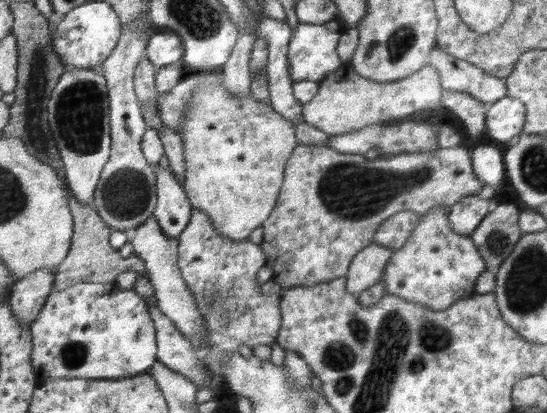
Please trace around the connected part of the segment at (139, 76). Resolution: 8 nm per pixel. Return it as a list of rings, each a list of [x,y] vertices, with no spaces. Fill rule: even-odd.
[[[146,56],[141,59],[135,71],[135,92],[145,109],[145,118],[149,127],[159,132],[159,129],[162,129],[164,125],[154,110],[160,96],[154,82],[156,71],[157,68],[150,63]]]

